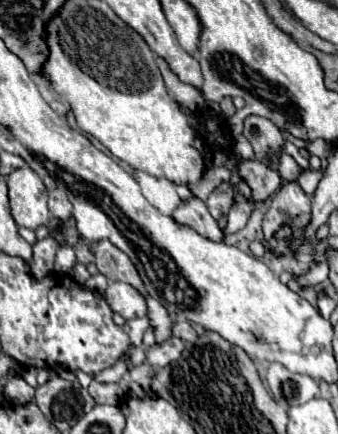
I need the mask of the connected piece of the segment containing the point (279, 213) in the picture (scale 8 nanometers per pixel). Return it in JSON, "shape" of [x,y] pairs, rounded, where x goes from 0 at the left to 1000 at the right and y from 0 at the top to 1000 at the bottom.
{"shape":[[[852,422],[805,454],[805,477],[781,500],[781,551],[822,532],[834,518],[858,518],[876,532],[893,532],[917,514],[917,454],[893,440],[882,422]]]}

